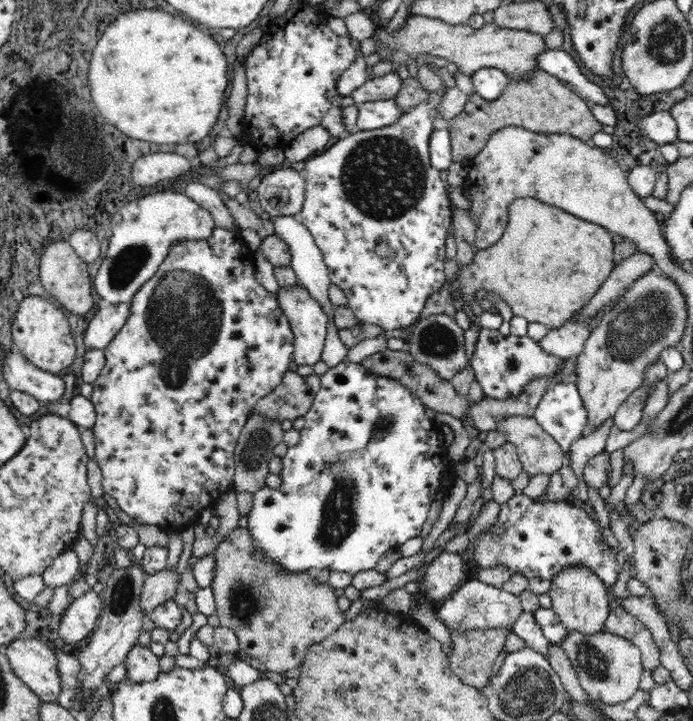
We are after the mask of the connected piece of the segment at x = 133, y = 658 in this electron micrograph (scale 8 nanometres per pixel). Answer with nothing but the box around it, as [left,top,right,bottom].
[124,644,160,682]

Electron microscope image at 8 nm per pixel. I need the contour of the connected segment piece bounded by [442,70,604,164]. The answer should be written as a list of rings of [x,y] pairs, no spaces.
[[[536,70],[530,80],[510,80],[506,86],[506,92],[494,100],[488,102],[480,98],[476,92],[466,102],[462,114],[456,118],[442,122],[442,128],[448,130],[450,142],[452,142],[452,160],[454,162],[472,162],[472,158],[484,148],[484,144],[498,134],[498,130],[506,126],[520,126],[536,134],[570,134],[574,138],[580,138],[584,142],[590,142],[590,138],[596,132],[602,132],[604,126],[594,118],[592,108],[588,102],[578,96],[568,84],[558,80],[556,76],[548,74],[546,70]]]

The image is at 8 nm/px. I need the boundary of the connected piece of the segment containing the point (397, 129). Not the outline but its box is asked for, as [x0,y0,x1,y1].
[296,86,454,332]

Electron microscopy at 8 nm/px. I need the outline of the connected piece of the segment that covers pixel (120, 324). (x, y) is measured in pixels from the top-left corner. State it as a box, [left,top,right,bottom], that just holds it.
[84,304,130,352]

